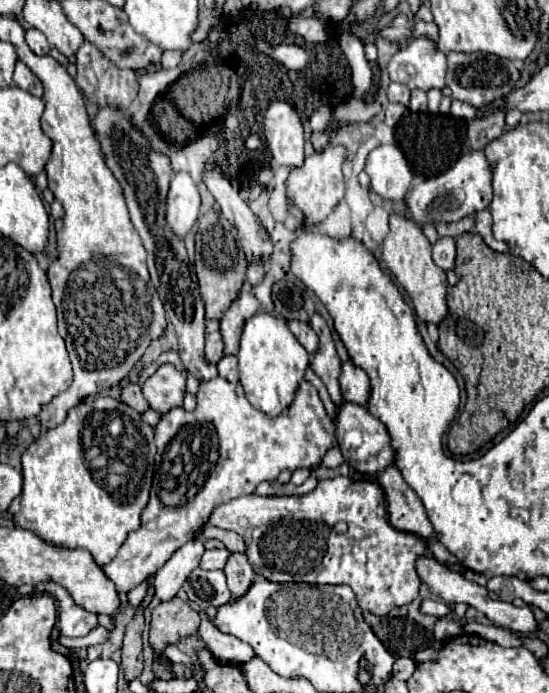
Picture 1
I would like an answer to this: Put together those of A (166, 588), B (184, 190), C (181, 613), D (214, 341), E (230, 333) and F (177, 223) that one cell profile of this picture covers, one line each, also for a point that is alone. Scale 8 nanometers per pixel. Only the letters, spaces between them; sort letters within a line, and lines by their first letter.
A
B F
C
D
E

